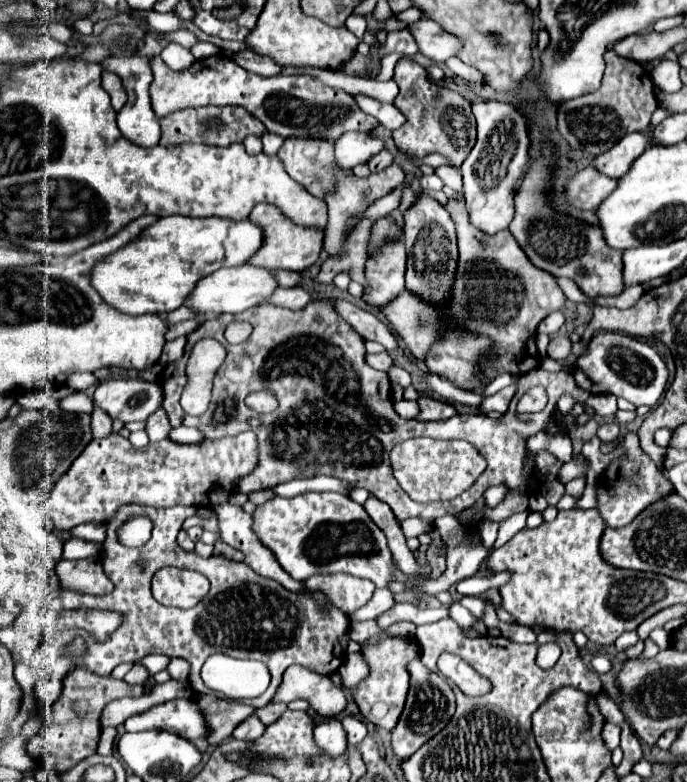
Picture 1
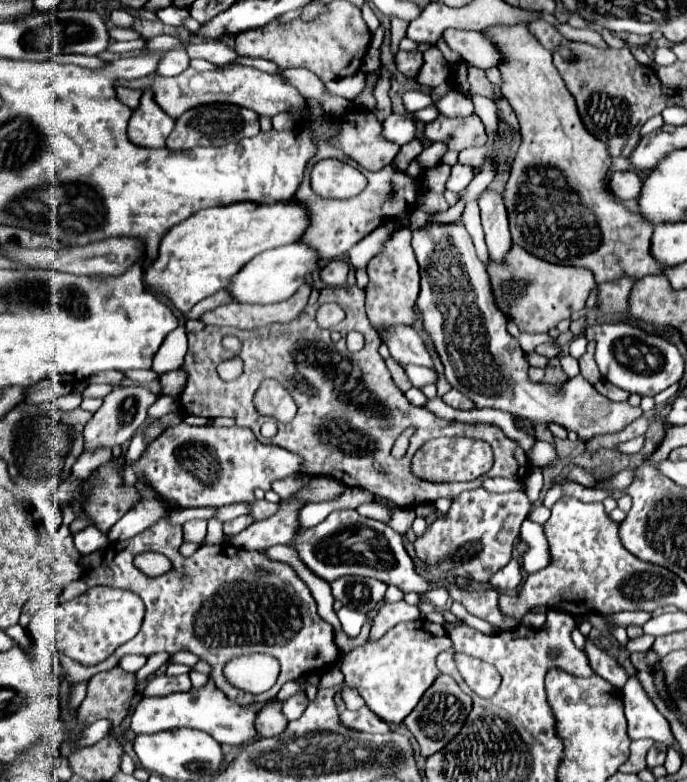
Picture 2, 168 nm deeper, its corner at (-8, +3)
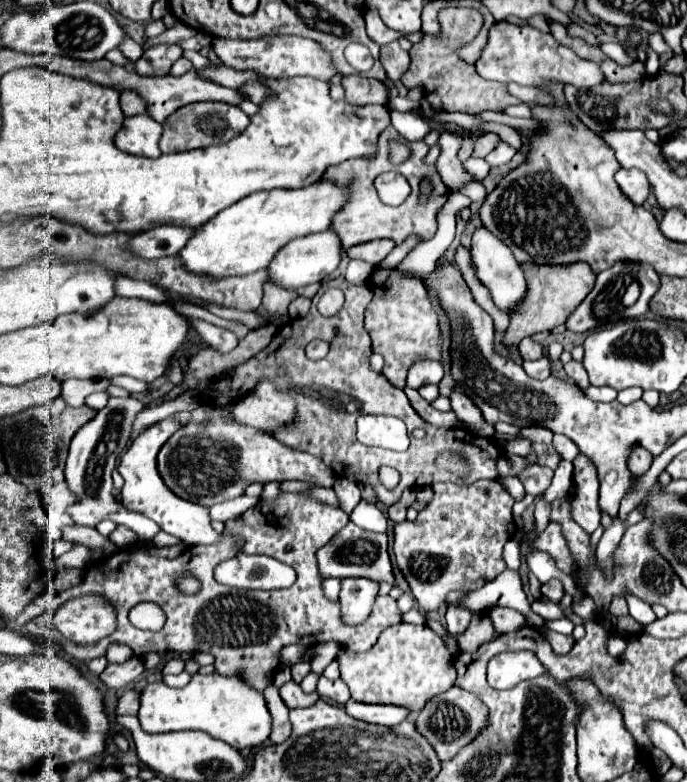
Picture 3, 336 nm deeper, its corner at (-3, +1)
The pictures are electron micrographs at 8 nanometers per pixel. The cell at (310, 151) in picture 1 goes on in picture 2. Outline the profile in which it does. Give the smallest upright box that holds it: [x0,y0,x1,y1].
[296,118,426,260]

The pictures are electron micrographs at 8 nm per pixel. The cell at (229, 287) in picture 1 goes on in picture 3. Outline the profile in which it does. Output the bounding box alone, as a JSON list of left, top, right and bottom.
[267,230,341,288]

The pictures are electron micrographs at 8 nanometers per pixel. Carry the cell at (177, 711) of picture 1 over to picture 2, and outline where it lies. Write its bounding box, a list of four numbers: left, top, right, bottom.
[132,680,256,744]

